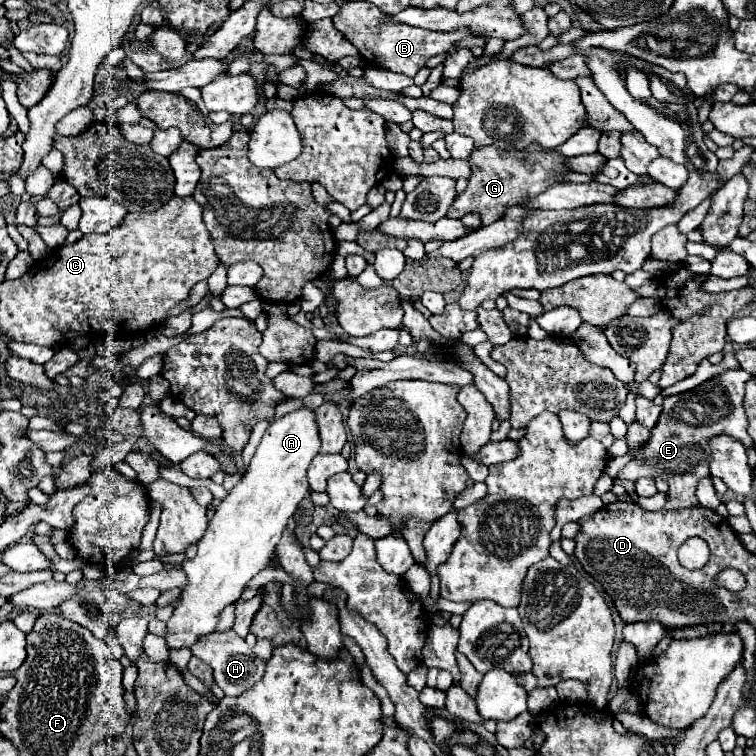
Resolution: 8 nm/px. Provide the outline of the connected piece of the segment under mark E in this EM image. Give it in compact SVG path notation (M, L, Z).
M742 367L726 369L724 373L704 381L692 391L664 397L662 413L658 423L650 431L650 439L636 449L636 459L630 461L620 473L620 479L636 481L640 477L664 479L670 489L670 503L666 509L686 509L698 507L698 499L694 495L696 485L700 479L710 477L710 439L716 435L730 435L738 439L744 447L754 445L748 435L748 419L742 407L744 401L744 385L752 375L746 373Z

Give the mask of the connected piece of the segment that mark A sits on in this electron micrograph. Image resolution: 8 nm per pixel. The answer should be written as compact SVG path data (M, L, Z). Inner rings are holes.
M310 407L296 409L284 417L278 417L270 423L266 429L246 473L240 485L236 485L228 497L216 507L214 519L208 523L208 529L204 537L198 541L198 555L194 559L186 559L182 563L182 569L188 575L188 587L182 591L180 605L174 609L174 615L168 621L168 633L166 633L166 645L168 647L192 647L200 635L216 631L218 613L234 603L240 593L244 591L246 583L268 565L270 555L274 553L278 541L282 539L282 533L290 521L290 517L296 513L300 501L308 495L310 485L306 477L306 469L312 461L312 457L320 451L320 435L316 425L316 413Z

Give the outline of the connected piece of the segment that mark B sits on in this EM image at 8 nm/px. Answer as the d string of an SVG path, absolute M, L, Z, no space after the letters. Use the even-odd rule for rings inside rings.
M344 1L340 5L340 11L332 17L334 27L360 51L360 57L364 59L366 65L372 67L382 67L394 73L404 73L408 77L414 77L424 63L428 61L428 57L434 55L444 55L450 53L452 47L456 47L456 43L460 39L466 37L476 37L470 29L454 29L448 33L442 31L426 31L426 29L418 29L418 27L404 27L404 25L386 25L386 29L376 31L376 17L386 17L376 5L370 5L368 1Z

